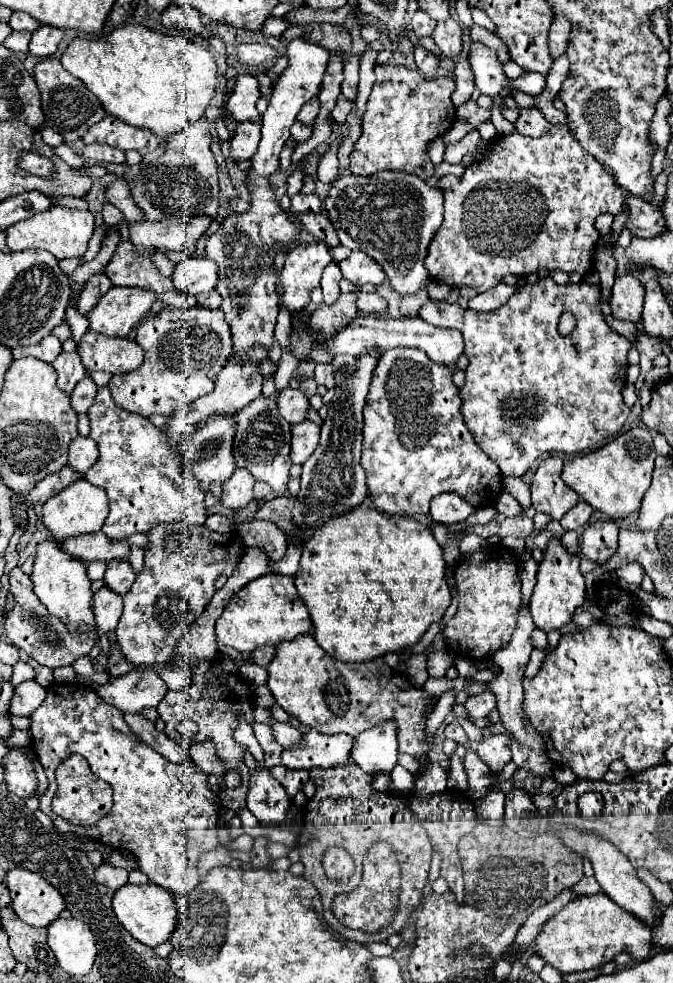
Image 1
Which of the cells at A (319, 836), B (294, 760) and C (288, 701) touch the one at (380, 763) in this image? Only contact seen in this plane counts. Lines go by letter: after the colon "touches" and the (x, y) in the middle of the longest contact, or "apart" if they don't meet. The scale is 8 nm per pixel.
A: touches (361, 768)
B: touches (351, 748)
C: touches (379, 724)

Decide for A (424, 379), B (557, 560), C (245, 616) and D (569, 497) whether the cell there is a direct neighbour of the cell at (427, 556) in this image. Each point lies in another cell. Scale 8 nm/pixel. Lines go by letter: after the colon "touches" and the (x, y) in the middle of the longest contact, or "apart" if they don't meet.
A: touches (393, 515)
B: apart
C: touches (304, 604)
D: apart

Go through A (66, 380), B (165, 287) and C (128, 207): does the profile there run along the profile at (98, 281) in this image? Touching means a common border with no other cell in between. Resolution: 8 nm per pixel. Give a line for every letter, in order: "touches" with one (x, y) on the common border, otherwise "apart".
A: apart
B: touches (109, 278)
C: apart

